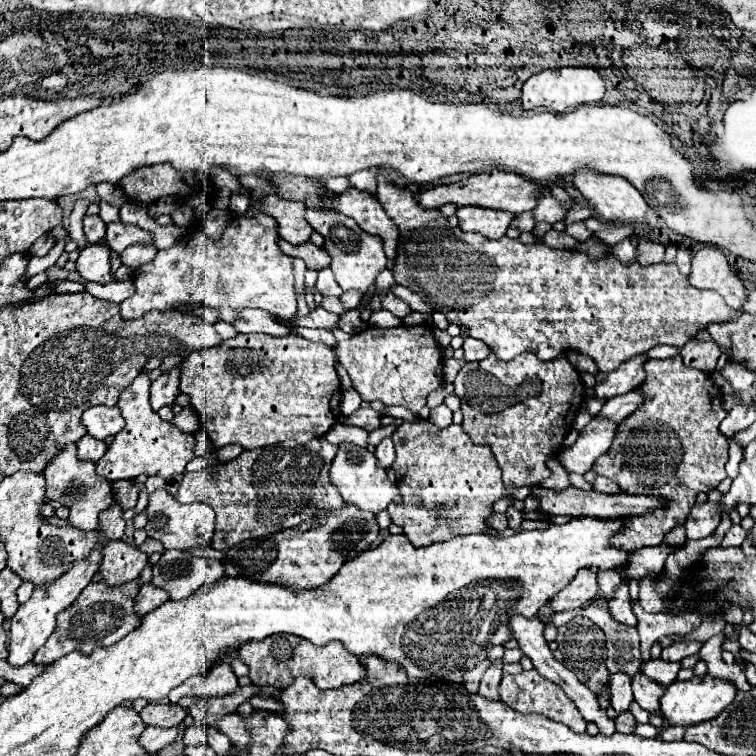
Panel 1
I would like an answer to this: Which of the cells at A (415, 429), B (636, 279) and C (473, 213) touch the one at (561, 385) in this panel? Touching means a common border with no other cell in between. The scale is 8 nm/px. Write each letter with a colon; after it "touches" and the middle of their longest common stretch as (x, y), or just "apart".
A: touches (493, 454)
B: touches (525, 352)
C: apart

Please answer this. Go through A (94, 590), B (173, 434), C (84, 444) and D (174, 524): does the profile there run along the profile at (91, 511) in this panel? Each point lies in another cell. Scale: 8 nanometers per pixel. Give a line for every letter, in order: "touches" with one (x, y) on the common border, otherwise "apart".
A: apart
B: touches (99, 475)
C: touches (80, 458)
D: apart

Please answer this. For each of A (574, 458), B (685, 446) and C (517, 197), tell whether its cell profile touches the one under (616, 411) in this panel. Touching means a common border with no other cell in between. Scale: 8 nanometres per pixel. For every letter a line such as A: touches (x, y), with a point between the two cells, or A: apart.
A: touches (608, 419)
B: touches (639, 407)
C: apart

